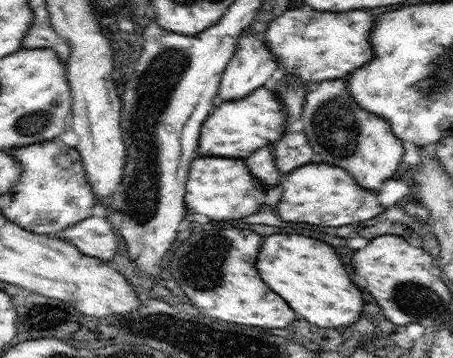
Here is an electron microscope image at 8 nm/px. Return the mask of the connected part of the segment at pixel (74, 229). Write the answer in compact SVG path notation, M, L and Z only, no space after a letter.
M93 215L59 233L61 239L76 246L83 254L101 259L107 264L118 254L118 235L109 219Z

